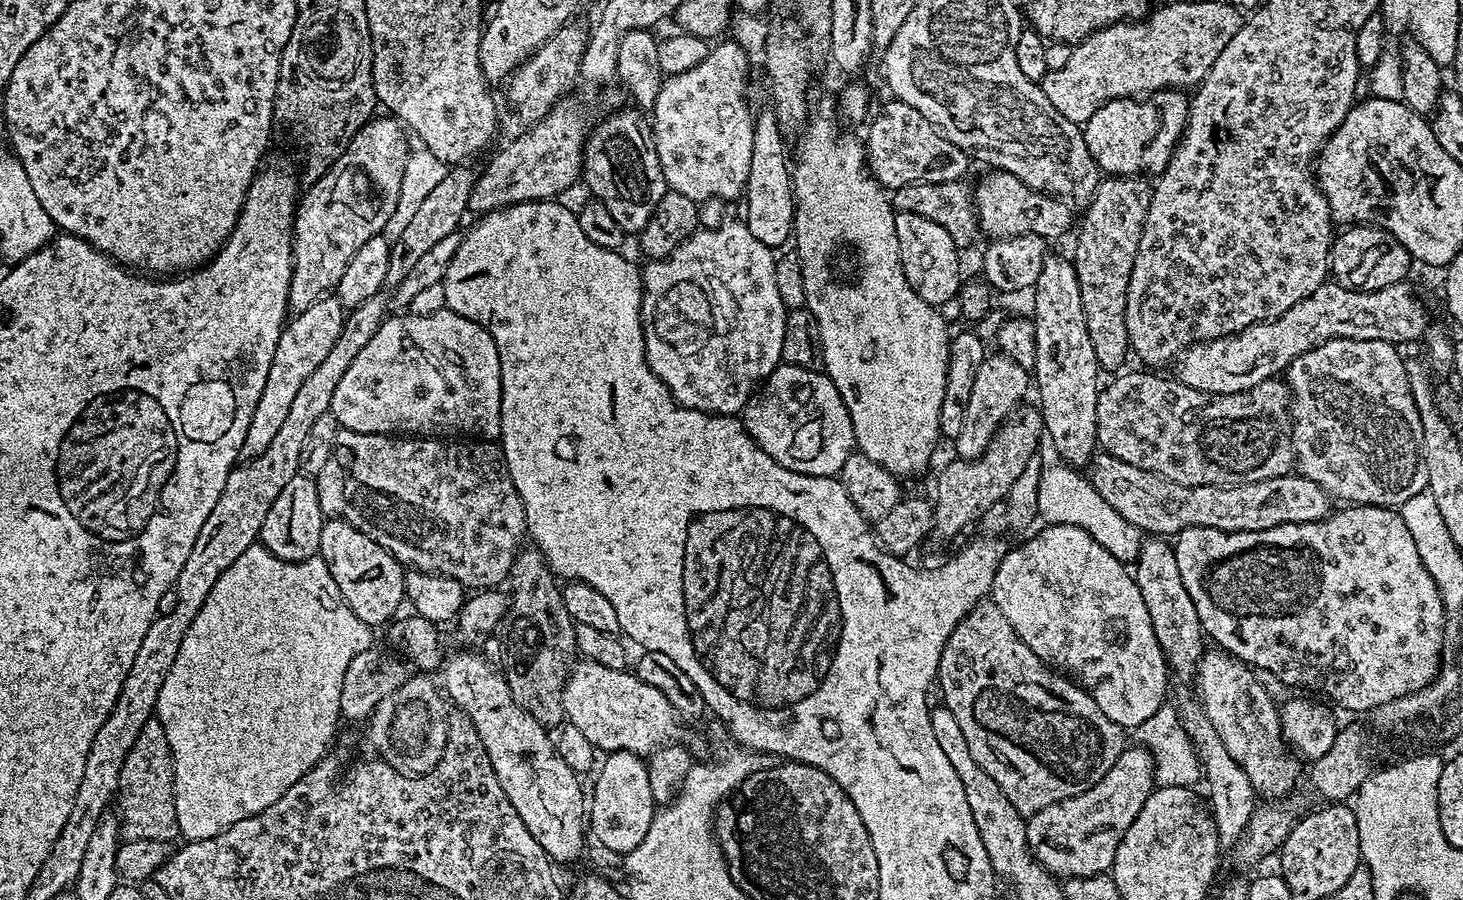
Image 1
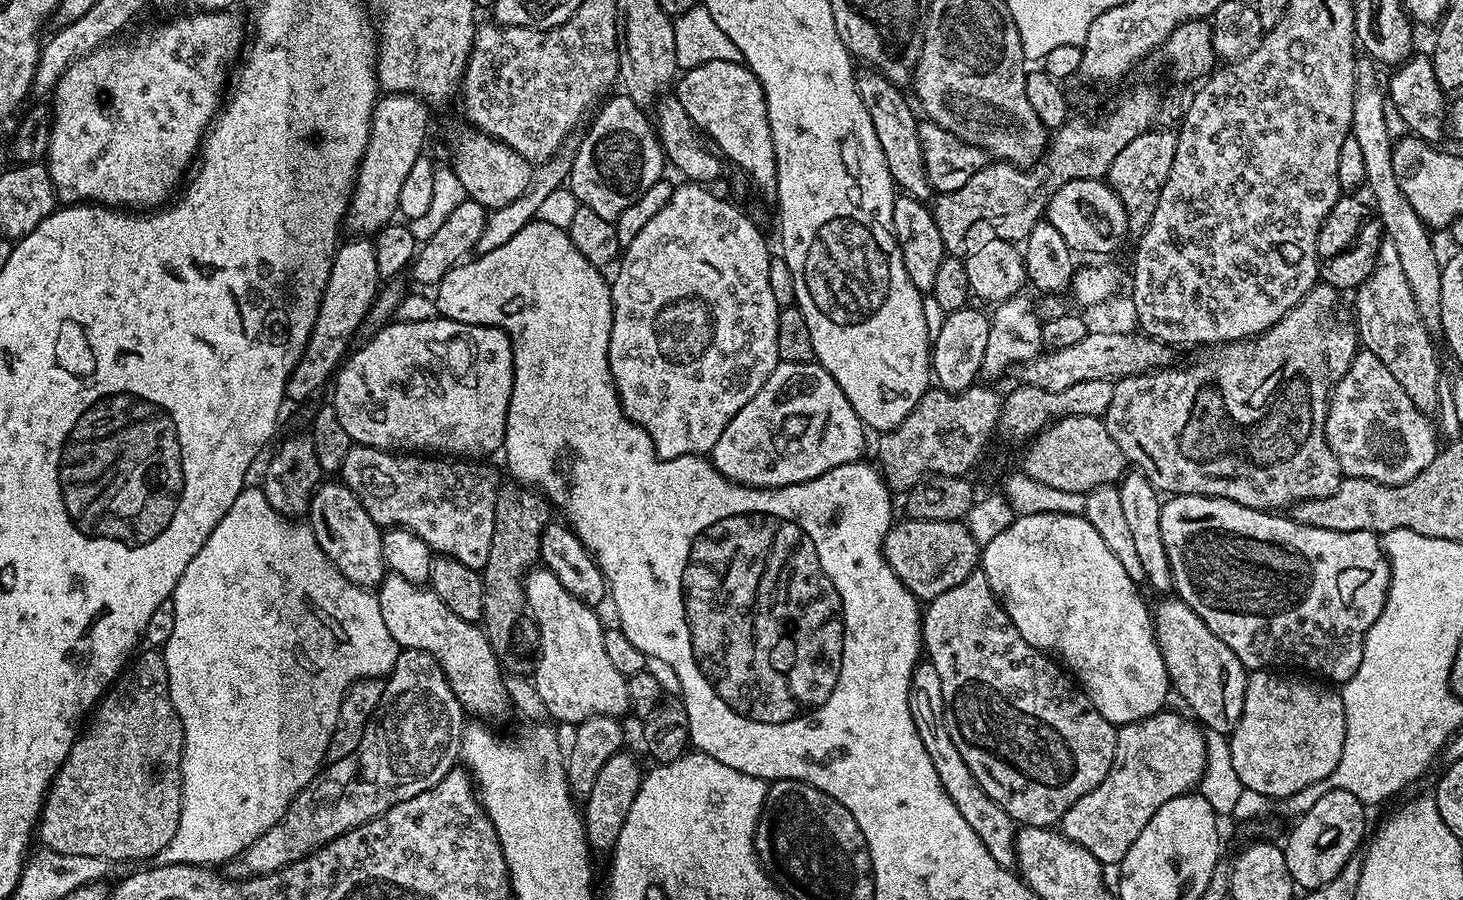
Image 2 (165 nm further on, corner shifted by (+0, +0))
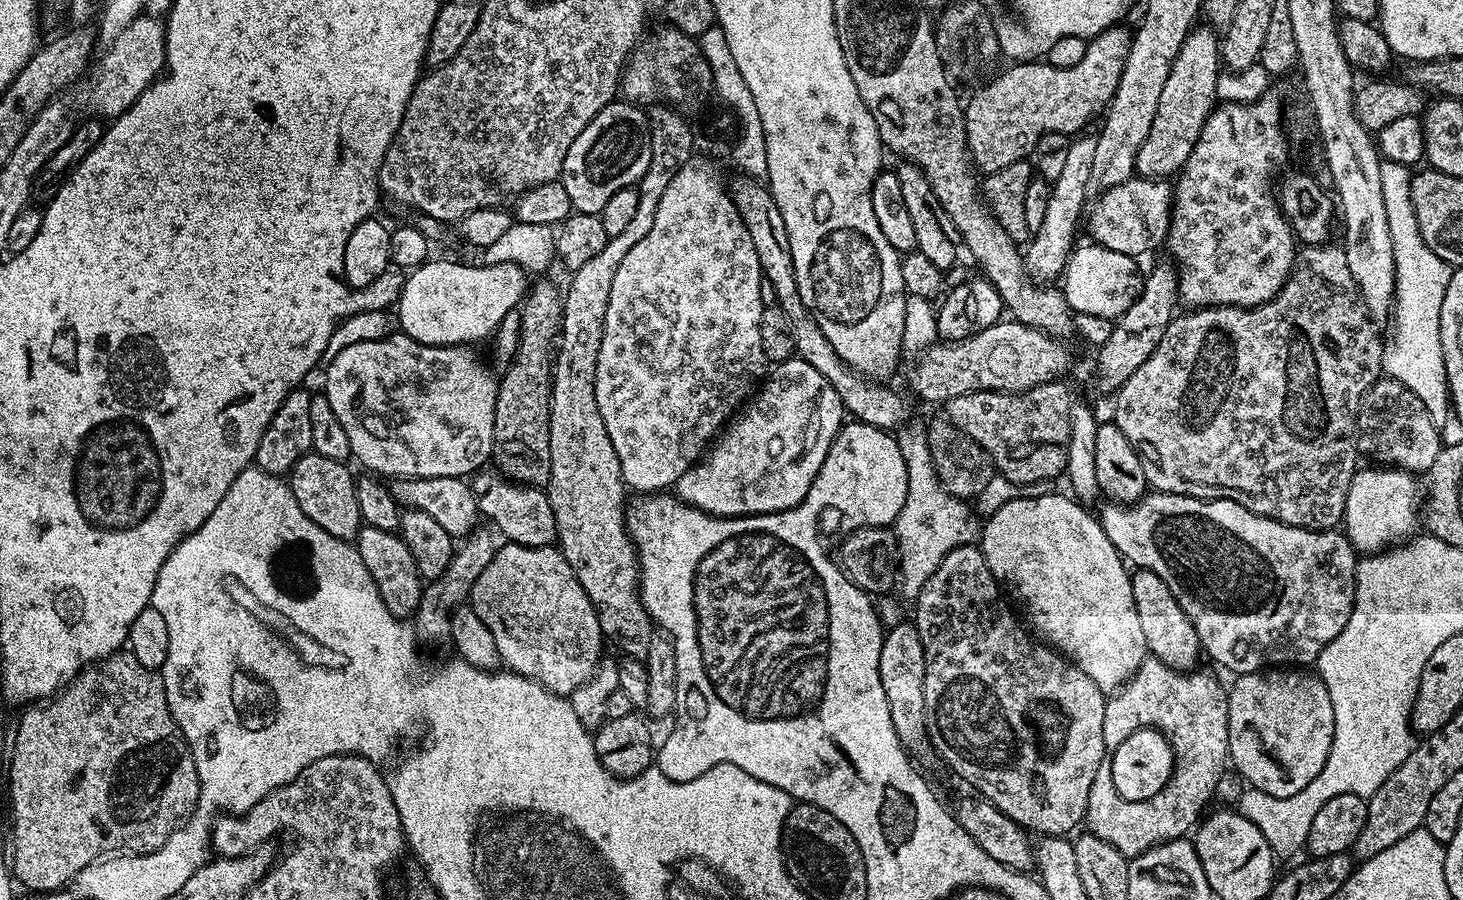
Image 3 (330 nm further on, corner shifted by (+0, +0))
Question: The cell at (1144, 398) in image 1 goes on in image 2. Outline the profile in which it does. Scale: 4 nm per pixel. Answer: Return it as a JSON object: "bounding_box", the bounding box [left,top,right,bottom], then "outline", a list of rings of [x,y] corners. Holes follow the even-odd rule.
{"bounding_box":[1102,282,1358,510],"outline":[[[1318,282],[1285,314],[1272,328],[1261,332],[1259,336],[1247,342],[1221,344],[1207,349],[1201,360],[1188,364],[1185,368],[1169,366],[1157,368],[1155,372],[1143,372],[1137,376],[1123,376],[1112,385],[1114,396],[1110,398],[1110,406],[1102,417],[1106,430],[1110,430],[1110,438],[1118,442],[1118,450],[1127,458],[1129,465],[1135,466],[1160,494],[1179,494],[1181,496],[1217,496],[1238,502],[1247,508],[1261,510],[1284,510],[1297,504],[1300,500],[1317,500],[1326,498],[1338,490],[1342,473],[1338,466],[1338,458],[1334,450],[1326,442],[1326,434],[1318,425],[1323,426],[1328,413],[1328,398],[1332,395],[1332,386],[1341,380],[1350,370],[1358,351],[1358,333],[1351,323],[1339,320],[1335,316],[1337,289],[1329,284]],[[1312,387],[1316,387],[1316,420],[1312,417]]]}

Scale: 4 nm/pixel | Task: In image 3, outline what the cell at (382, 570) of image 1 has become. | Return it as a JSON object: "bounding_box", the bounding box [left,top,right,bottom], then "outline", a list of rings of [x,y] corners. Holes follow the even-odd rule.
{"bounding_box":[290,452,362,541],"outline":[[[307,452],[293,466],[290,473],[290,487],[294,498],[298,498],[298,506],[302,506],[302,514],[310,518],[310,522],[318,522],[326,534],[334,534],[334,538],[355,541],[360,533],[362,521],[358,510],[358,494],[354,472],[343,460],[322,458],[322,454]]]}

